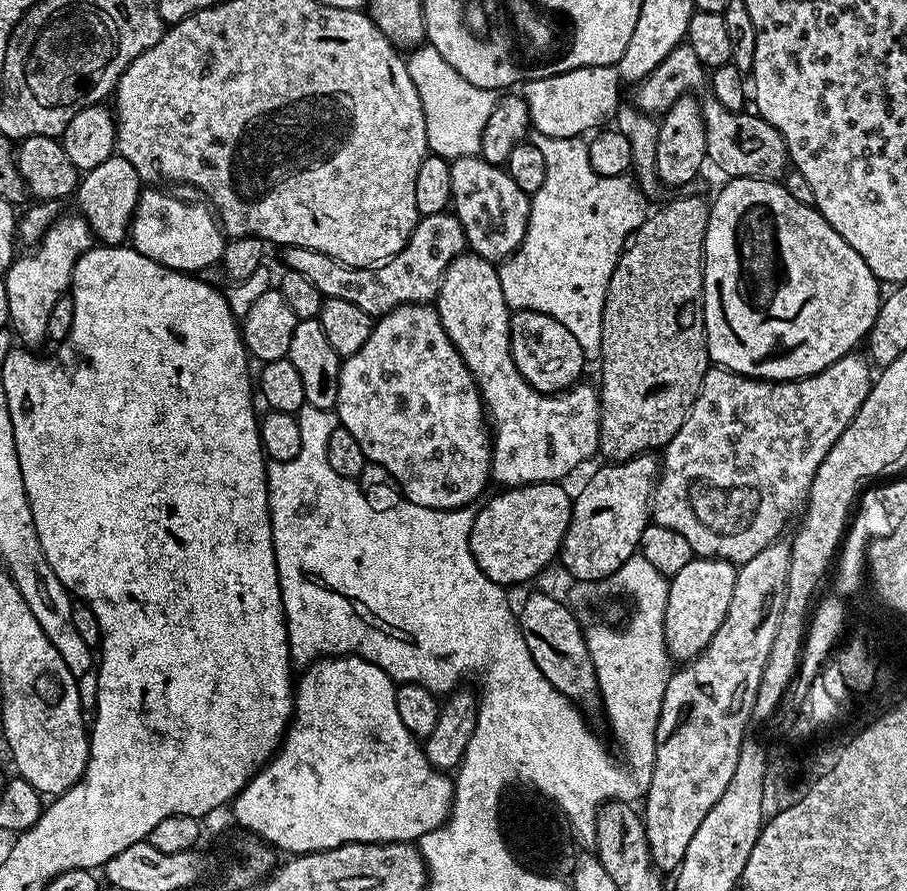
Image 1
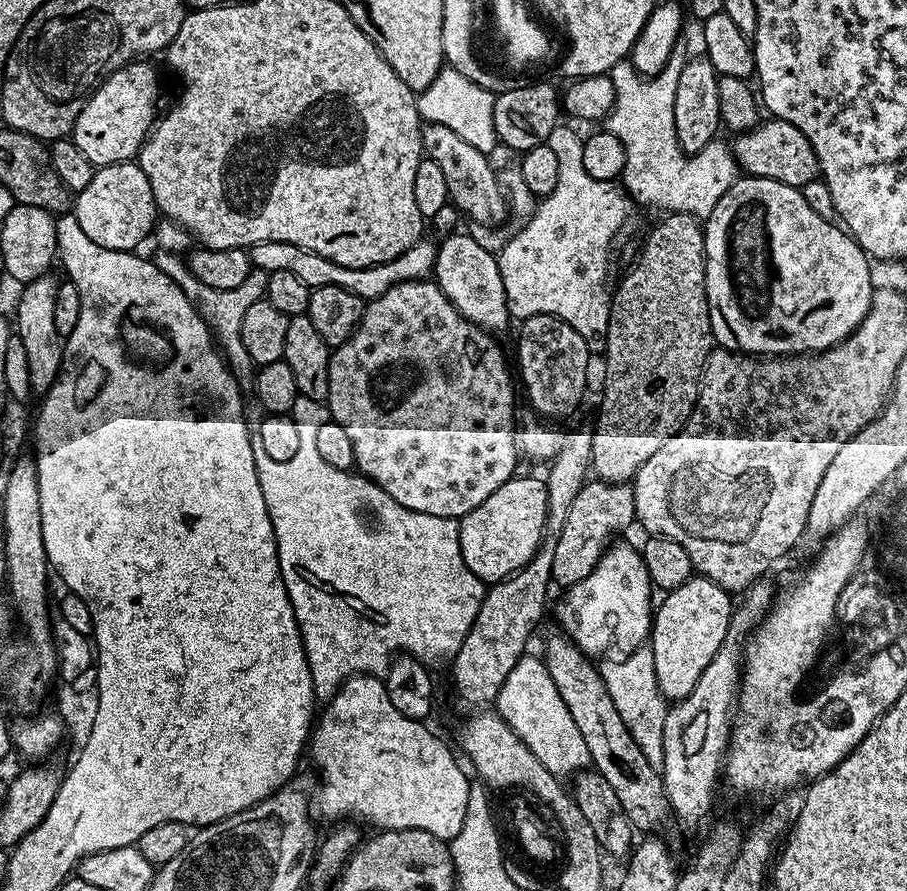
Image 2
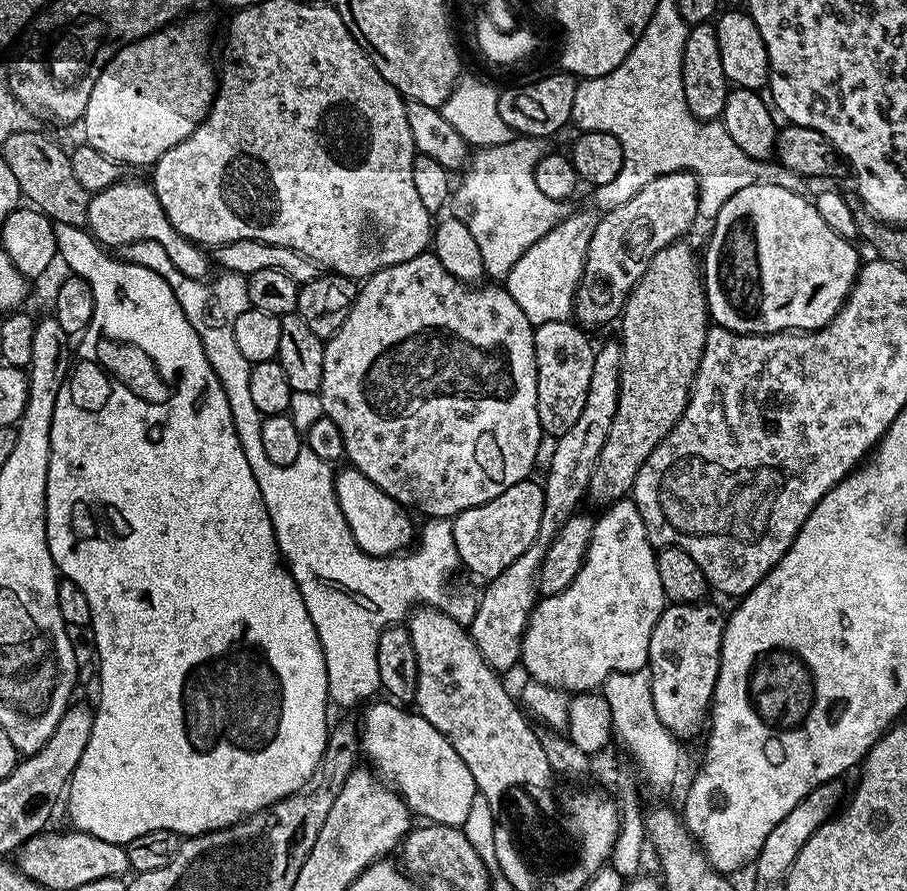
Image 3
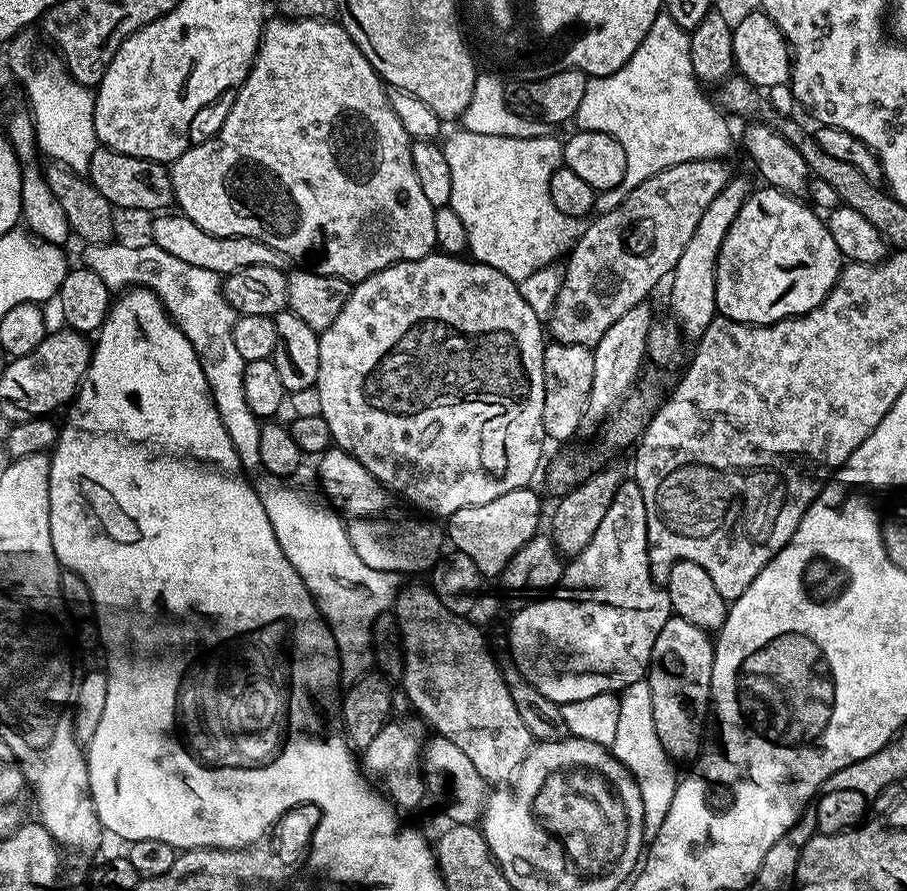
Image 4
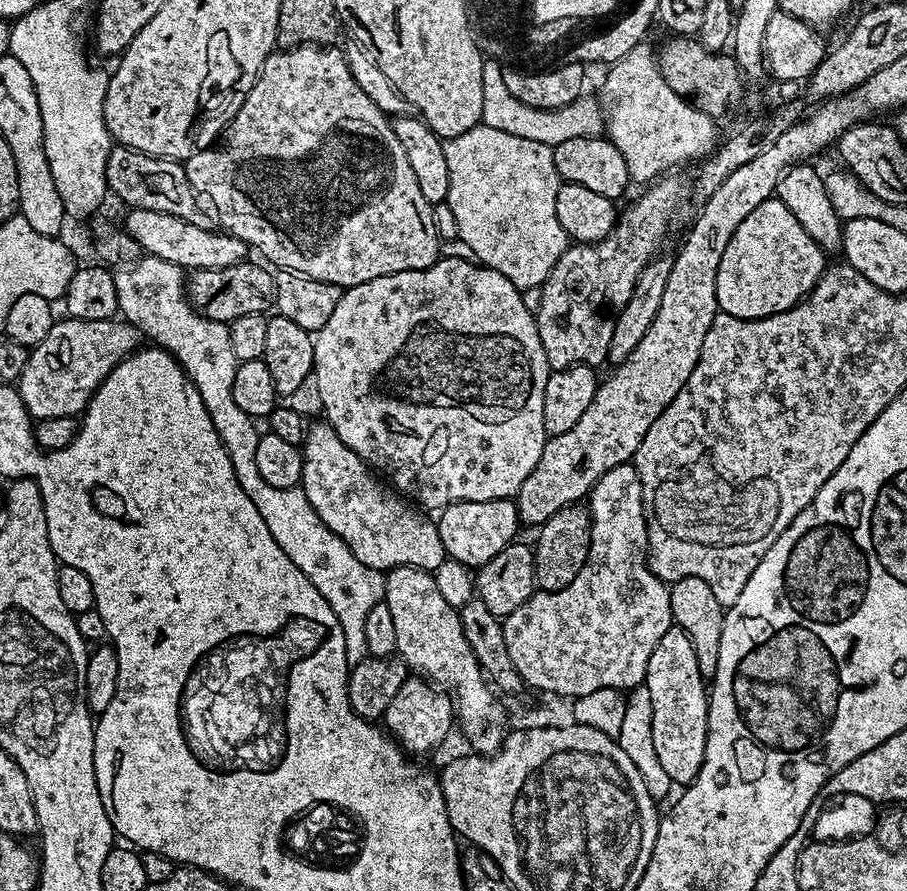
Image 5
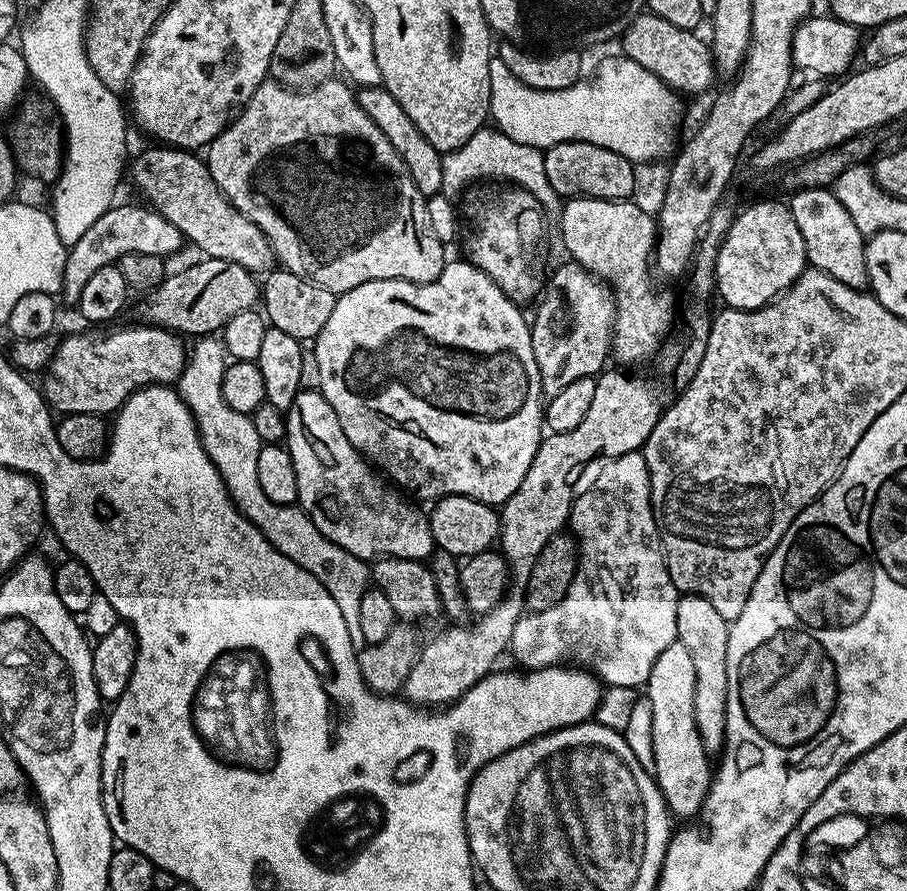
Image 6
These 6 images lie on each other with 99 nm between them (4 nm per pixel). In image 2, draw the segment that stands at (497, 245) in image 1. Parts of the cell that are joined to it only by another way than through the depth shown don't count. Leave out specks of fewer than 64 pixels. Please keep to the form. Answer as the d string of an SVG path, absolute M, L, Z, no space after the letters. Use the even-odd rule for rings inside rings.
M425 123L420 130L420 147L429 160L438 162L442 175L446 178L446 190L451 207L465 212L473 225L484 225L495 229L504 219L509 219L510 207L506 193L501 185L497 169L492 169L489 157L482 150L474 150L470 142L458 138L454 130L441 124Z

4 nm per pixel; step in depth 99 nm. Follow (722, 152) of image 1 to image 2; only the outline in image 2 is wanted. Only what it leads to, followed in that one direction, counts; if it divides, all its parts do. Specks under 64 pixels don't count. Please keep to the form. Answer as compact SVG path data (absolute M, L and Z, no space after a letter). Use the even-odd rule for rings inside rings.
M775 118L765 119L749 132L741 132L731 141L730 147L736 163L749 176L770 178L791 188L803 189L806 182L814 182L820 176L820 163L814 154L814 146L798 126Z

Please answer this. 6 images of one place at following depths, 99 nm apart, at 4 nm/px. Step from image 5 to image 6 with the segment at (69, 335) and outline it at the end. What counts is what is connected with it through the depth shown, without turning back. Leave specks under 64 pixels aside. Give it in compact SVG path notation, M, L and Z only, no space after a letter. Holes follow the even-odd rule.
M147 322L139 323L133 328L116 328L105 336L99 336L96 333L99 331L88 330L92 332L76 332L65 340L61 339L56 345L56 353L52 355L52 360L42 373L44 381L39 381L38 384L45 405L57 413L60 411L60 414L81 412L104 418L107 417L107 412L115 413L128 401L132 393L144 388L147 384L175 385L186 367L186 361L184 361L186 348L184 352L183 344L185 341L177 333L170 332L166 328L158 328Z

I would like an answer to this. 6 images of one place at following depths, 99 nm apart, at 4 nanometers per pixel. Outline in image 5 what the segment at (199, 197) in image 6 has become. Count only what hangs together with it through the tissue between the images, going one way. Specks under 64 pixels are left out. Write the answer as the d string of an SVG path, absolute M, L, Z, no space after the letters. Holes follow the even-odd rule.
M123 146L113 147L110 158L106 158L106 182L109 193L117 196L129 209L158 210L162 214L174 214L183 220L196 220L198 197L192 191L184 164L178 160L167 160L151 156Z

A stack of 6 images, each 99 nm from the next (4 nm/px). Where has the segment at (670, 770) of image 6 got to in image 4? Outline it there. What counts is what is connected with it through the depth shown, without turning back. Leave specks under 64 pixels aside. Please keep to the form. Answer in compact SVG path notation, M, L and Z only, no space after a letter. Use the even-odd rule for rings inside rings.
M675 614L666 626L662 626L654 641L652 660L646 673L650 698L654 698L654 730L658 730L658 742L662 742L666 754L673 761L695 761L702 751L704 719L707 716L709 719L712 702L715 653L714 640L709 633Z

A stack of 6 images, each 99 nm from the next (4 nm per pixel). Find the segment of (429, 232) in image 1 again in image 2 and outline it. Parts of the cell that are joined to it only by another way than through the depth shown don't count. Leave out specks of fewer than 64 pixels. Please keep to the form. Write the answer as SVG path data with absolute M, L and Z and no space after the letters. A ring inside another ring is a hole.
M421 238L410 246L398 258L394 258L385 264L375 264L369 268L351 268L330 262L322 258L322 254L314 254L305 248L294 246L290 242L262 242L261 244L251 245L251 263L261 272L269 274L278 270L290 270L290 274L298 274L302 282L306 282L308 288L314 289L318 286L342 286L342 290L350 290L350 294L357 296L359 300L365 302L378 298L390 290L390 286L401 284L407 280L422 280L433 275L436 266L436 250L438 244L434 239L427 240Z

